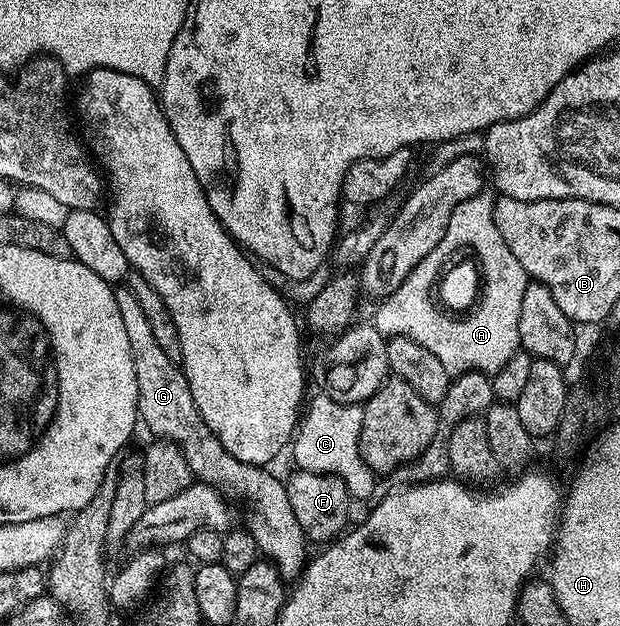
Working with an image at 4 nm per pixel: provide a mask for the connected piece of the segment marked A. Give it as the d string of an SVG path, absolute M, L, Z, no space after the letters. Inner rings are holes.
M482 192L471 196L471 200L463 200L459 203L455 212L451 212L451 224L447 224L447 232L443 232L443 240L439 240L439 244L435 244L435 248L431 248L431 252L427 252L427 256L423 256L423 260L410 272L407 280L403 280L403 284L399 284L399 288L395 288L395 292L391 292L391 296L380 299L378 306L381 307L378 308L377 315L371 318L372 325L376 326L377 331L384 334L386 339L410 338L415 340L415 344L423 344L423 348L428 348L443 363L443 368L447 368L450 376L465 374L468 370L478 370L480 374L492 376L499 368L503 368L503 364L507 364L507 360L511 360L513 354L518 353L521 345L519 307L523 304L527 275L523 264L519 264L519 260L515 260L515 255L511 253L511 248L507 248L507 240L503 240L503 236L499 236L499 228L495 228L494 201L494 195ZM465 244L475 246L483 260L487 290L485 290L485 296L469 302L467 306L463 306L459 310L459 324L457 324L457 322L447 320L439 312L435 312L435 308L427 302L425 294L431 284L431 278L435 274L439 274L437 264L441 262L443 252L451 250L455 246L465 246Z

